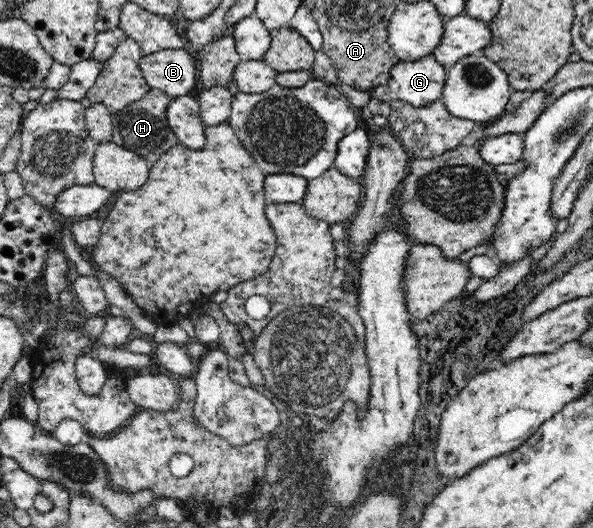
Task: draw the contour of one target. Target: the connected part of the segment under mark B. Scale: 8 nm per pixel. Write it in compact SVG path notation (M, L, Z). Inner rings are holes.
M187 49L162 50L141 60L143 77L151 89L158 89L172 99L187 96L199 88L195 59Z

